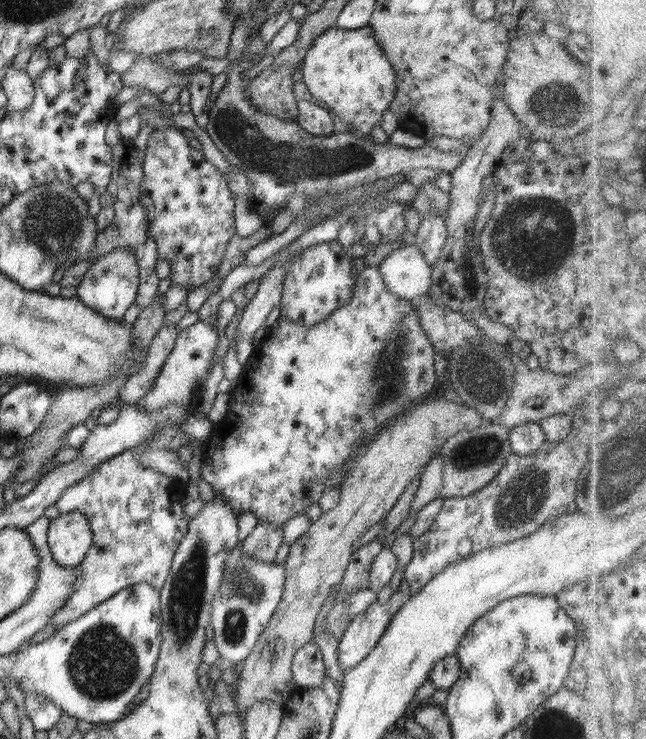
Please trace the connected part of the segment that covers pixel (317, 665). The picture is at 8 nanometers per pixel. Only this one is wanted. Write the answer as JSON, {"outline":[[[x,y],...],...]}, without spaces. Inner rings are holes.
{"outline":[[[314,641],[308,642],[296,651],[291,672],[297,687],[319,688],[324,682],[326,668],[321,650]]]}

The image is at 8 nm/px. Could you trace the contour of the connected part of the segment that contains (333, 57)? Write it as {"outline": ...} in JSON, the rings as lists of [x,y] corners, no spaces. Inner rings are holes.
{"outline":[[[366,25],[351,31],[330,27],[314,40],[303,61],[302,82],[328,110],[351,122],[361,133],[370,133],[373,126],[380,126],[381,116],[390,109],[397,92],[397,76],[372,27]]]}

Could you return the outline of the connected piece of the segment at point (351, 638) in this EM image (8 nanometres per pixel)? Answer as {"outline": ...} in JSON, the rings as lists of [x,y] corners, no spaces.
{"outline":[[[377,601],[345,626],[337,646],[338,660],[344,673],[363,662],[378,644],[391,619],[388,608],[386,603]]]}

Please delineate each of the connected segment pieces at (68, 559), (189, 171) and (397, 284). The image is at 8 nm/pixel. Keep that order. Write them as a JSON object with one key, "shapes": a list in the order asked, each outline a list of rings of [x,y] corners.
{"shapes":[[[[81,512],[60,513],[50,522],[47,543],[54,560],[63,567],[81,565],[92,541],[90,524]]],[[[155,129],[142,156],[144,174],[140,186],[140,202],[145,208],[148,222],[147,236],[155,240],[157,255],[171,262],[170,282],[181,284],[188,292],[206,284],[218,271],[225,255],[228,241],[236,234],[234,226],[234,198],[221,170],[210,164],[202,152],[190,147],[183,130]]],[[[415,244],[401,245],[401,247],[392,250],[377,267],[384,284],[396,296],[416,301],[423,295],[428,294],[430,290],[433,267],[424,260],[422,251]]]]}

